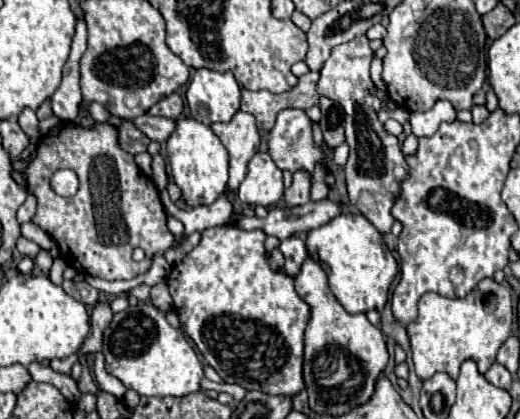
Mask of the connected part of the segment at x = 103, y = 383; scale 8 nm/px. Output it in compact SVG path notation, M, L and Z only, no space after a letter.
M96 353L96 363L94 363L94 375L96 375L96 381L98 385L102 387L102 391L122 399L124 393L126 393L126 387L122 387L122 383L118 383L118 379L114 379L112 375L106 373L104 369L104 355L102 353Z

